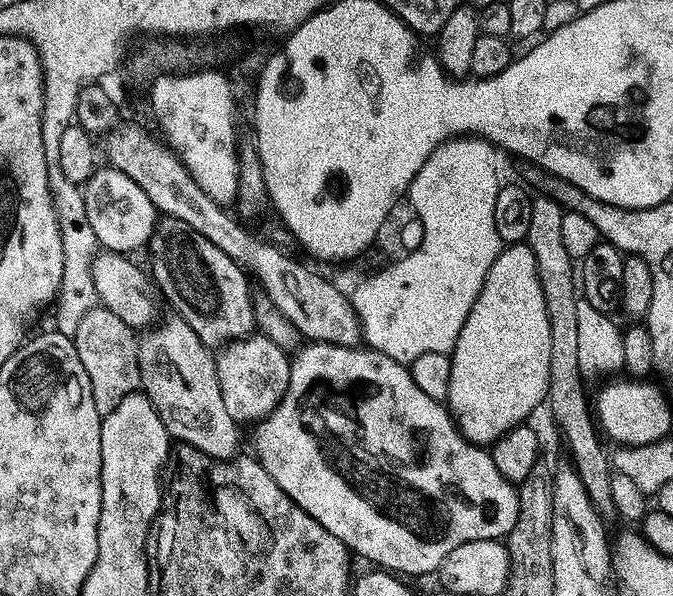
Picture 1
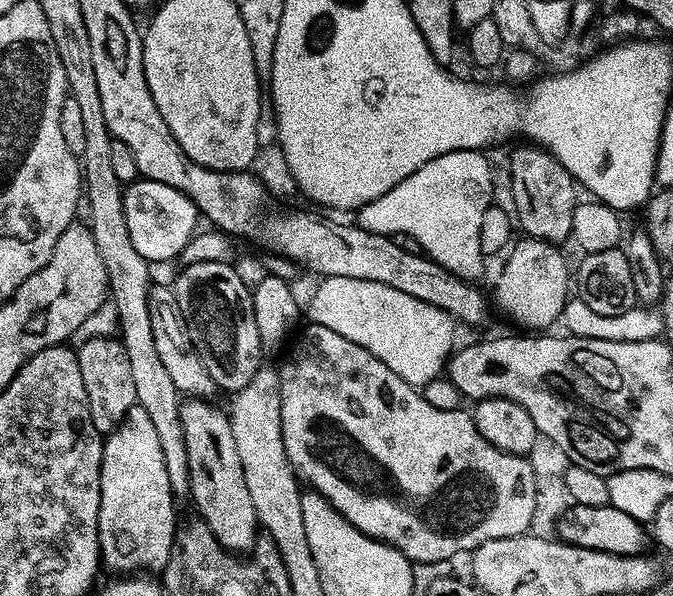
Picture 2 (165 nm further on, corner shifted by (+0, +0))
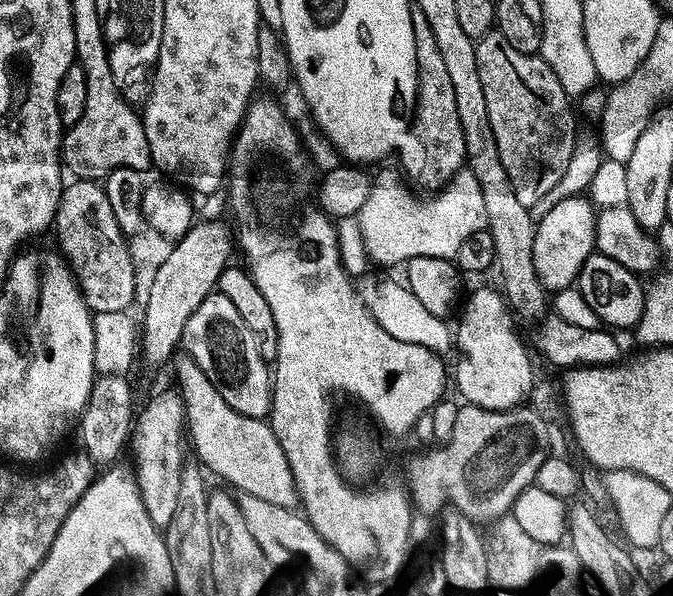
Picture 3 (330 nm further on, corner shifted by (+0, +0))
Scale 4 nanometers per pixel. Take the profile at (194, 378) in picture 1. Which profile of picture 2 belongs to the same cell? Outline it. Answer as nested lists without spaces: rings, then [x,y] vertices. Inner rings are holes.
[[[188,398],[180,405],[182,434],[186,434],[186,455],[190,461],[190,500],[196,503],[199,517],[214,534],[221,548],[233,554],[251,553],[258,533],[258,521],[254,510],[254,501],[250,498],[250,489],[246,486],[246,474],[242,470],[242,458],[238,458],[238,442],[234,442],[234,430],[227,411],[215,408],[212,402],[204,398]]]

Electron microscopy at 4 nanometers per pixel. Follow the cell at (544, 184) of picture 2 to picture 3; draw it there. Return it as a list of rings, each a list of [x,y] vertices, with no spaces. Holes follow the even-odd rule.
[[[493,30],[487,32],[484,39],[475,41],[475,45],[476,61],[478,62],[478,78],[482,78],[482,94],[486,94],[486,111],[490,114],[490,130],[494,130],[494,142],[498,142],[498,158],[502,158],[502,166],[506,170],[508,181],[512,183],[512,191],[516,193],[518,202],[535,206],[540,199],[543,201],[547,197],[551,188],[562,178],[562,174],[566,172],[566,166],[570,163],[571,155],[574,154],[578,127],[576,127],[575,118],[572,117],[573,101],[566,94],[566,90],[562,90],[562,82],[558,82],[554,70],[541,56],[531,52],[523,52],[514,46],[510,46],[510,42],[506,42],[506,38],[500,31]]]

